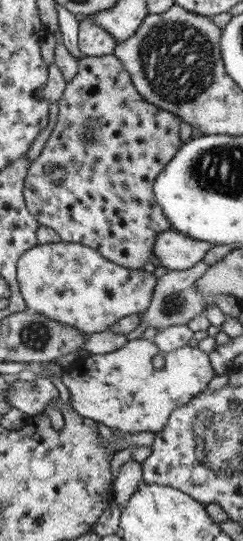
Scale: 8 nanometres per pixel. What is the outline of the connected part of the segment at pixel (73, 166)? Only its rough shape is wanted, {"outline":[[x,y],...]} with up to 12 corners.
{"outline":[[83,56],[24,179],[63,242],[121,267],[171,229],[184,144],[119,58]]}

